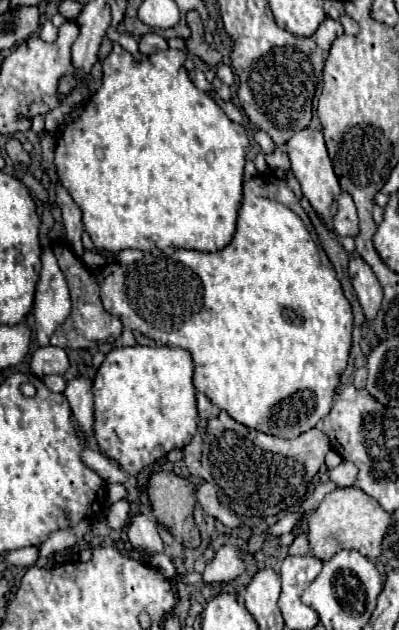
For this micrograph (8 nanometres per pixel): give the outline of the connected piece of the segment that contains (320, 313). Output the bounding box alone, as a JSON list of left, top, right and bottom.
[100,175,352,439]

